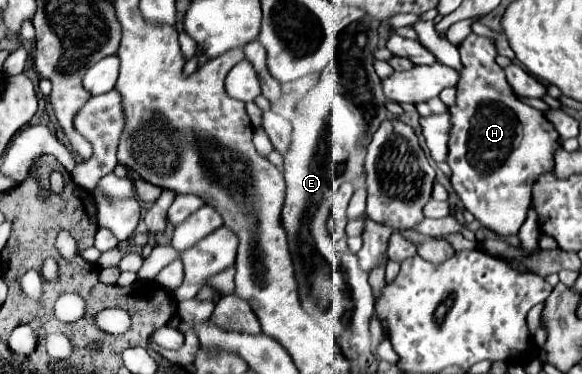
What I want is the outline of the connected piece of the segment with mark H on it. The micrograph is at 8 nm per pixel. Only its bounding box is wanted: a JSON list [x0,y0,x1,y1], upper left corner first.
[449,34,561,236]

